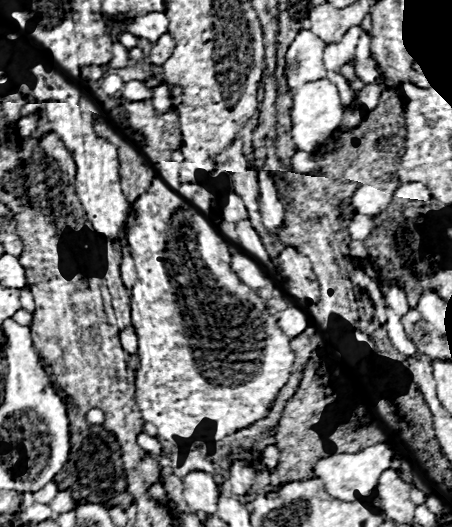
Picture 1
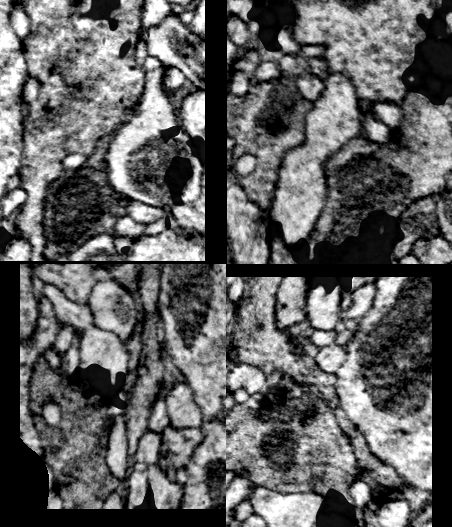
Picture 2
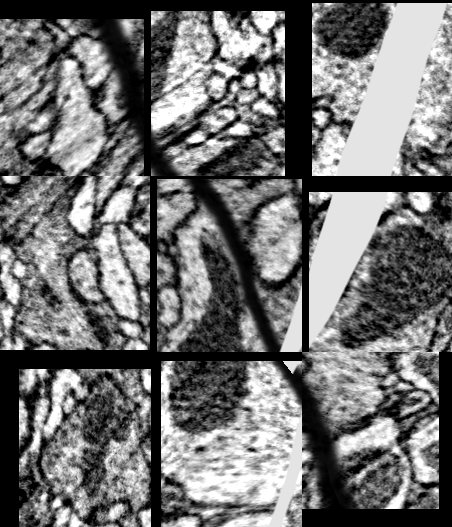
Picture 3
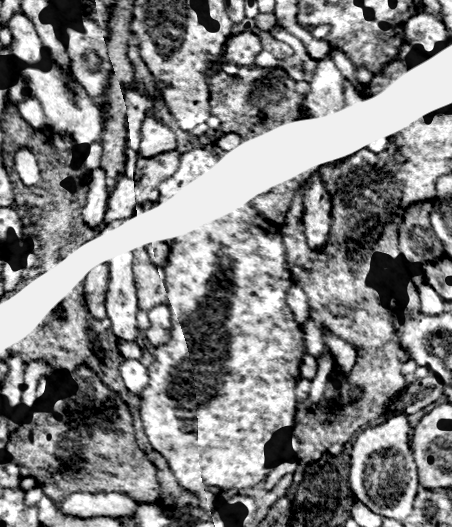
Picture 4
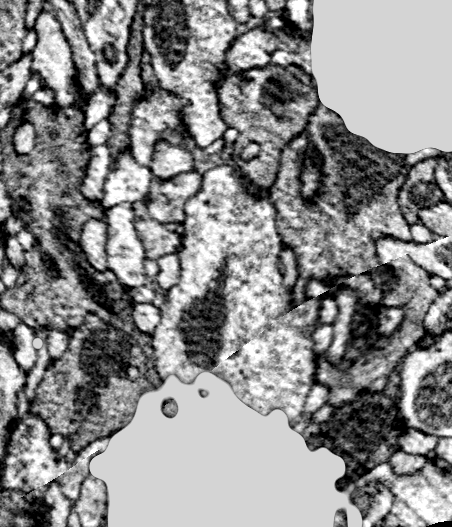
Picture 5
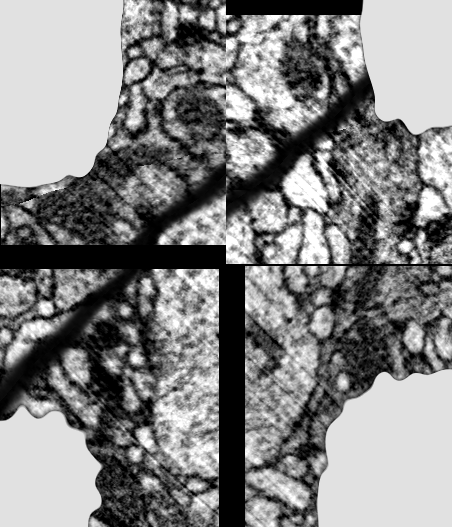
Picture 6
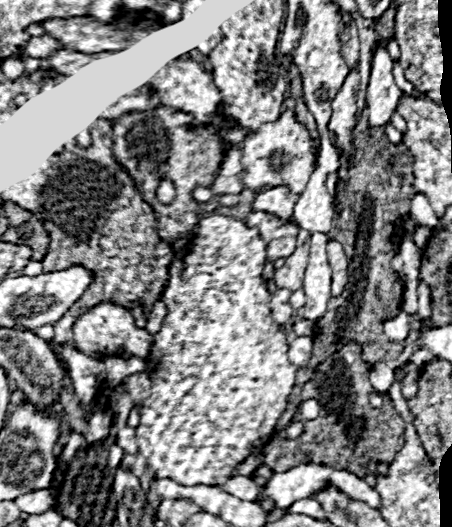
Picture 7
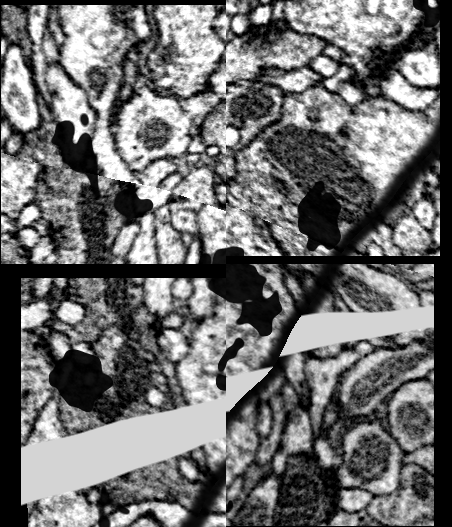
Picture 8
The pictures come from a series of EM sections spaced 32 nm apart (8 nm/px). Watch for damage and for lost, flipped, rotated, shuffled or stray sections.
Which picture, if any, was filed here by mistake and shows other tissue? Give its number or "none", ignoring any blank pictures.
none

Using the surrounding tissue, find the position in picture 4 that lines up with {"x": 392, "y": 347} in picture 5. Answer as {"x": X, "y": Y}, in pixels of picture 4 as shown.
{"x": 350, "y": 420}

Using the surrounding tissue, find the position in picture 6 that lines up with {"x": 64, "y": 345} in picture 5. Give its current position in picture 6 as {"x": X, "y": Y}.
{"x": 407, "y": 340}

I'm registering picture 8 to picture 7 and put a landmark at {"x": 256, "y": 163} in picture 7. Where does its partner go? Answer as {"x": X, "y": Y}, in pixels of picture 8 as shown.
{"x": 176, "y": 131}

